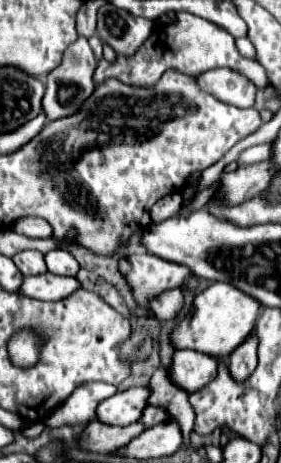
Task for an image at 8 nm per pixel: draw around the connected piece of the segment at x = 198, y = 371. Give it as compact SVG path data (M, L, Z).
M187 349L187 351L175 351L169 373L175 385L193 393L203 385L207 385L211 377L215 377L217 367L219 367L217 357L213 359L213 357L207 357L205 353Z

